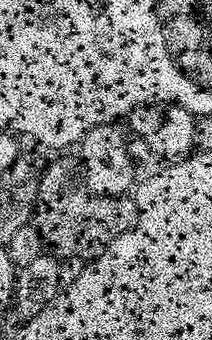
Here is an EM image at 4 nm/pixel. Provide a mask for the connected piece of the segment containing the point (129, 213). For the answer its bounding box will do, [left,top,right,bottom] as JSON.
[34,156,138,260]

